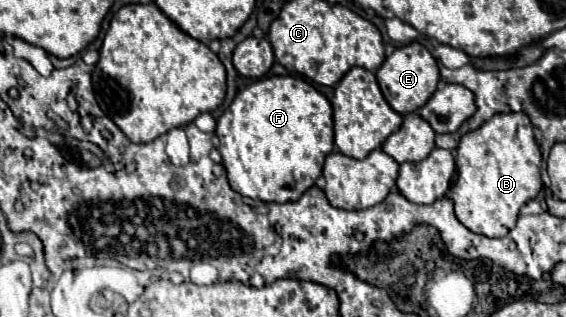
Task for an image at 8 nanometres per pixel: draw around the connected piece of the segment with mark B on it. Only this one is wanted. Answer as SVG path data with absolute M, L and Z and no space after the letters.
M507 113L507 115L493 115L487 123L483 123L477 131L471 131L467 135L463 135L459 147L457 147L457 177L455 177L455 183L451 185L451 199L455 203L455 215L457 219L473 233L481 233L485 237L505 237L513 227L515 227L515 221L517 221L517 215L519 215L519 209L529 201L529 199L535 199L537 193L541 191L541 151L539 151L539 145L533 137L533 125L529 121L529 117L525 113Z

